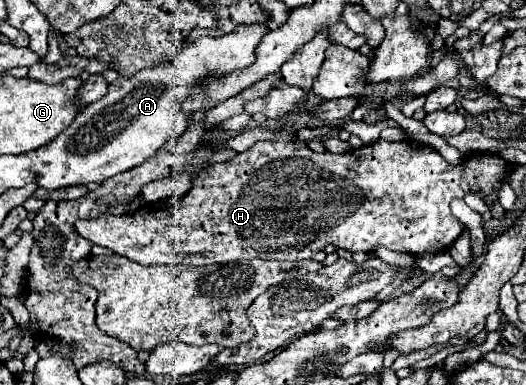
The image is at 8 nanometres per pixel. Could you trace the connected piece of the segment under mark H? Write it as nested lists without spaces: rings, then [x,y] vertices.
[[[296,139],[296,141],[258,141],[254,143],[248,151],[238,153],[236,157],[222,161],[222,163],[214,163],[206,169],[202,169],[200,173],[196,173],[194,181],[192,181],[192,189],[180,197],[176,201],[174,207],[166,207],[162,211],[162,201],[156,203],[144,203],[140,209],[124,213],[124,215],[110,215],[104,213],[96,219],[80,219],[76,221],[76,231],[78,235],[82,235],[84,239],[92,241],[94,245],[102,245],[108,247],[112,253],[128,257],[134,263],[140,265],[212,265],[212,263],[232,263],[232,261],[242,261],[242,259],[272,259],[272,261],[300,261],[300,259],[310,259],[316,251],[322,251],[326,245],[336,245],[342,247],[346,251],[360,251],[360,253],[374,253],[378,247],[386,247],[390,251],[406,251],[406,253],[436,253],[436,251],[444,251],[448,249],[448,245],[462,233],[462,223],[450,215],[450,201],[454,197],[464,197],[466,193],[478,193],[484,201],[498,201],[498,191],[500,191],[500,183],[504,179],[508,171],[508,165],[502,157],[498,155],[490,155],[490,153],[474,153],[472,157],[466,157],[466,161],[462,161],[462,165],[452,167],[438,151],[434,151],[432,147],[412,141],[412,139],[404,139],[398,143],[390,143],[384,139],[378,139],[376,143],[370,145],[362,145],[360,149],[350,149],[342,155],[334,155],[334,153],[314,153],[306,147],[304,141]]]

